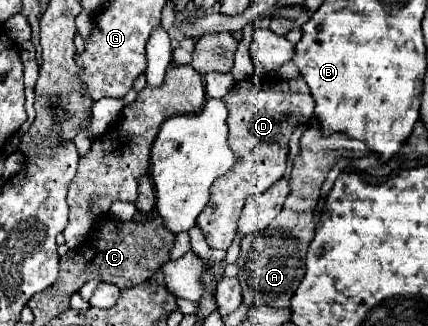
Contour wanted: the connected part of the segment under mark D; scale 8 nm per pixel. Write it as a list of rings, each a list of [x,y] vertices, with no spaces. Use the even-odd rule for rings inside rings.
[[[252,75],[234,83],[234,87],[222,99],[230,107],[228,145],[236,155],[236,165],[232,171],[214,181],[210,201],[196,219],[196,225],[204,231],[214,249],[228,249],[234,241],[238,215],[246,197],[262,193],[282,179],[288,157],[288,141],[292,133],[308,121],[306,117],[290,113],[290,109],[314,109],[314,99],[302,77],[274,81],[274,77],[260,79],[260,75]]]

